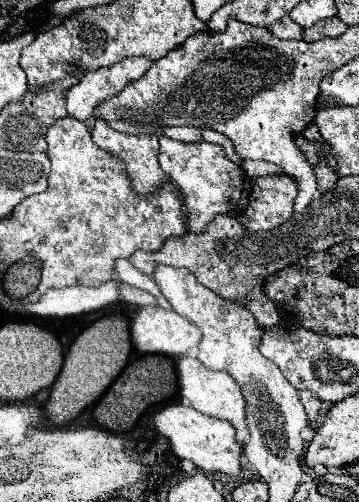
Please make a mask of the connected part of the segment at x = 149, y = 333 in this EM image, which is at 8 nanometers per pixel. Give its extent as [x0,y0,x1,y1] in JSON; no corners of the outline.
[131,306,201,358]

